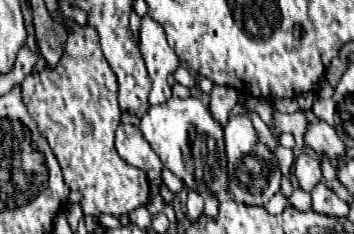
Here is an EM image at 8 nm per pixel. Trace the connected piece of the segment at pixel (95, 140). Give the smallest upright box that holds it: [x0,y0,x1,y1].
[21,20,149,214]

